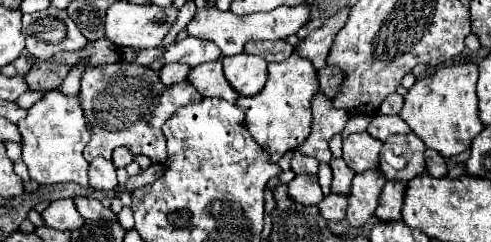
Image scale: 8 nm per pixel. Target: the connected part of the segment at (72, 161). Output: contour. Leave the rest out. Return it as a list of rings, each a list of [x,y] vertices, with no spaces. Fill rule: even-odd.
[[[49,90],[37,104],[33,104],[27,112],[27,116],[21,122],[21,150],[23,150],[23,162],[29,168],[31,180],[39,184],[55,184],[55,182],[77,182],[81,186],[87,186],[87,160],[83,158],[83,148],[89,142],[89,130],[85,126],[85,116],[79,106],[77,96],[63,96],[59,90]]]

